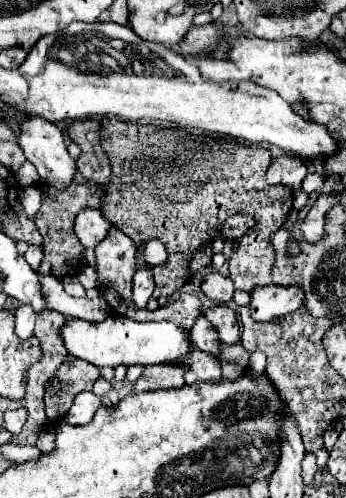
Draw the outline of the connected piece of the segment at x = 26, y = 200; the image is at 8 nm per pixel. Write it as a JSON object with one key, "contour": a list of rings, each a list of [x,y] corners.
{"contour":[[[39,186],[25,188],[25,194],[21,194],[21,204],[27,210],[27,216],[35,216],[41,208],[41,188]]]}

